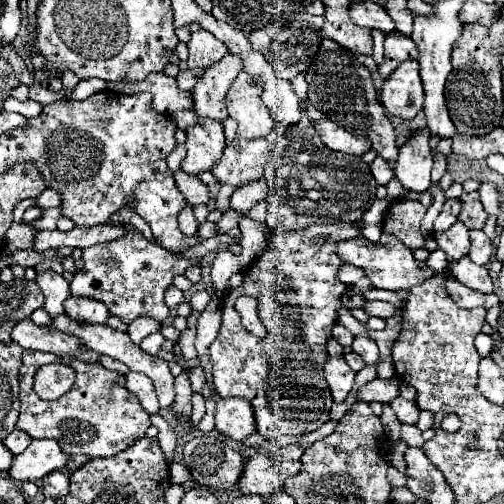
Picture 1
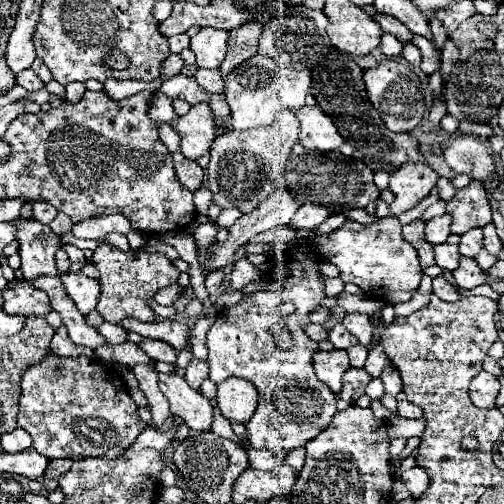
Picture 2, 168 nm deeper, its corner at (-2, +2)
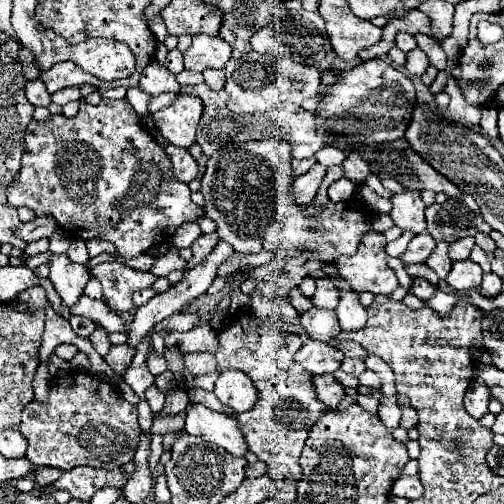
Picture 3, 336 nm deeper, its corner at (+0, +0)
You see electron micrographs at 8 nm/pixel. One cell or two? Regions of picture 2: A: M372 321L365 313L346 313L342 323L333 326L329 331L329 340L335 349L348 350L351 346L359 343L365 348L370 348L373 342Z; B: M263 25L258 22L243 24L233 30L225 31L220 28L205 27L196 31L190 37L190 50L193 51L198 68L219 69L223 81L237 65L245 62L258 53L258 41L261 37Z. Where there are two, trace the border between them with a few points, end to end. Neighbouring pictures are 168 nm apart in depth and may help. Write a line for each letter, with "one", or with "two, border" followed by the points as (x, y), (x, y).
A: two, border (342, 323), (350, 333), (358, 342)
B: two, border (228, 31), (227, 50), (218, 66), (219, 68)

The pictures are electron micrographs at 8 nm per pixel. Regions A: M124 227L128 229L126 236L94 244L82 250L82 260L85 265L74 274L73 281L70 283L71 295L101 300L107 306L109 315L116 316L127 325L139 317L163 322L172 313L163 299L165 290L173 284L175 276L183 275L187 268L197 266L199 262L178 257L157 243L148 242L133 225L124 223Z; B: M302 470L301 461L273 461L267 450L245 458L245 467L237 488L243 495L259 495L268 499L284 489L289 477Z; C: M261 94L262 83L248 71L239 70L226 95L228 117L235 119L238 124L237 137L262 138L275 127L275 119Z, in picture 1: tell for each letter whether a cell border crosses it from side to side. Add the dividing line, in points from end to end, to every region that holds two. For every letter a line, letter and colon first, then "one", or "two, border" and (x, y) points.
A: one
B: one
C: one

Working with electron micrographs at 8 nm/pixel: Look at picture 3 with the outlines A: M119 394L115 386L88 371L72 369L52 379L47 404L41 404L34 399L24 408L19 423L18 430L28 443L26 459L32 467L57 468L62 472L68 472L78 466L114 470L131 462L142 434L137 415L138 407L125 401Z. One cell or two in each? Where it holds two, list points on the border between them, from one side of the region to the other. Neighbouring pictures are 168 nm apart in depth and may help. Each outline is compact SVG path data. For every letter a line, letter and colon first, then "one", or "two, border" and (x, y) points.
A: one

